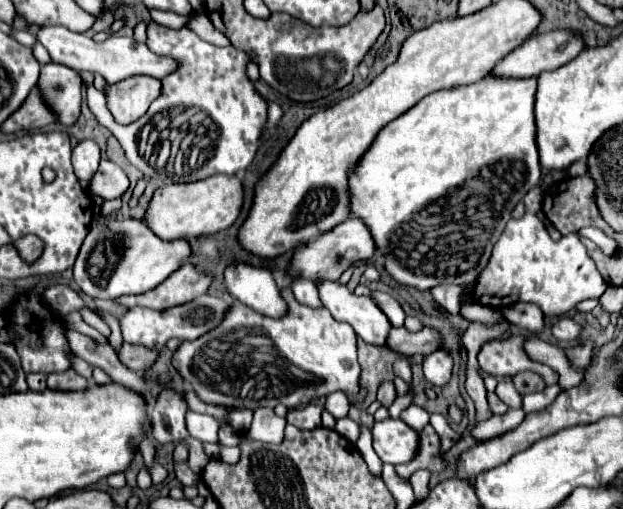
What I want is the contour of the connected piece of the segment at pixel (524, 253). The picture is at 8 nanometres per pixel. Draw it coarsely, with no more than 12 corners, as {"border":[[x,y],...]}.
{"border":[[523,197],[471,291],[559,317],[607,285],[579,237],[553,241]]}

